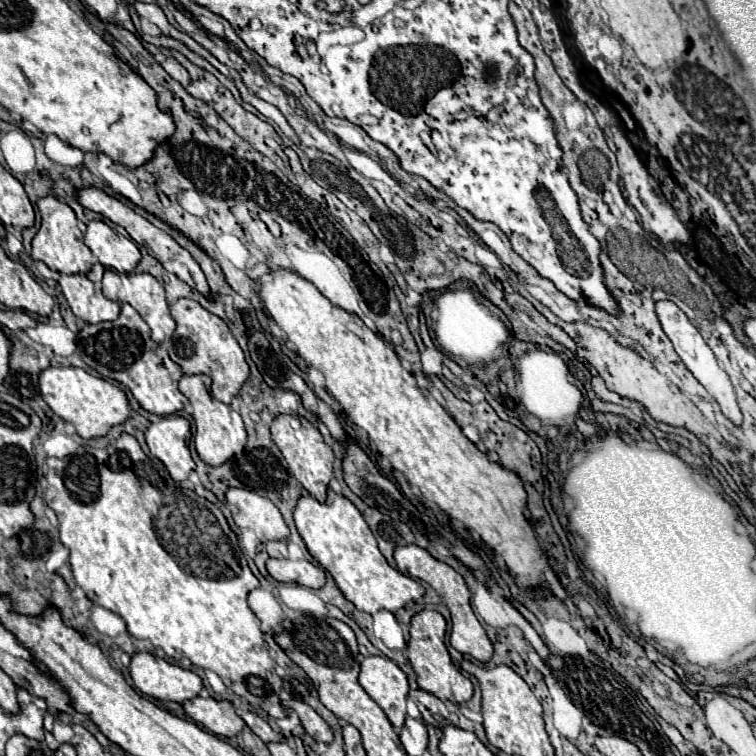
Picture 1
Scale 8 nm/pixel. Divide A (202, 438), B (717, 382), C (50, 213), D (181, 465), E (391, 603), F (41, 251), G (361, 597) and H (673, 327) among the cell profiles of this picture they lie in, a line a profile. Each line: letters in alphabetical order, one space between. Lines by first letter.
A
B H
C F
D
E G

